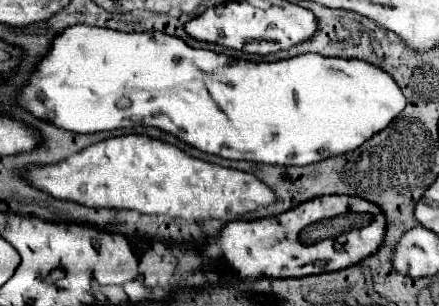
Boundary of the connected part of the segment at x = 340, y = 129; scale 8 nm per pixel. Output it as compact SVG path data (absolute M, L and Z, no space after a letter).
M77 24L75 28L67 28L53 40L53 46L49 54L39 62L37 70L31 76L31 82L23 88L19 102L23 108L31 110L37 118L45 118L53 122L59 128L65 128L69 132L81 132L81 134L93 134L93 132L105 132L105 130L119 130L125 128L127 122L131 120L149 120L151 126L155 126L161 132L173 134L175 138L187 142L189 146L221 156L227 160L249 160L249 162L261 162L261 164L281 164L281 166L305 166L305 164L315 164L321 160L327 160L331 156L341 156L345 152L357 150L365 140L375 136L377 132L385 130L403 110L405 110L405 96L397 82L383 72L381 68L363 62L363 60L345 60L345 58L325 58L319 54L303 54L295 56L289 60L279 60L279 62L249 62L249 60L235 60L227 54L217 54L211 50L199 50L187 46L181 38L161 34L161 32L117 32L117 30L107 30L107 28L95 28L95 26L85 26Z

